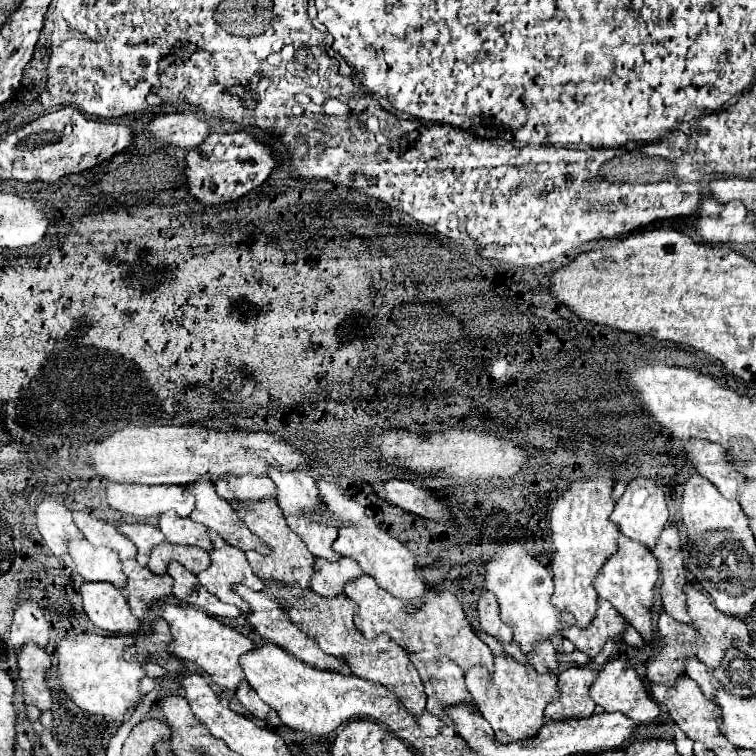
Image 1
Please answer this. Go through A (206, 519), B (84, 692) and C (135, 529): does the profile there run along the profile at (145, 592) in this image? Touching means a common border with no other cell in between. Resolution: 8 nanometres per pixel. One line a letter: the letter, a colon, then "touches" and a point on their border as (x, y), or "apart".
A: apart
B: apart
C: touches (140, 562)

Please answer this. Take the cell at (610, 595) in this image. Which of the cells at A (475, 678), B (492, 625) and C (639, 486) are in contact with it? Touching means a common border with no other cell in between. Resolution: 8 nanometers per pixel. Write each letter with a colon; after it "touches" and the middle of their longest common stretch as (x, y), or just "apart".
A: apart
B: apart
C: touches (636, 541)

